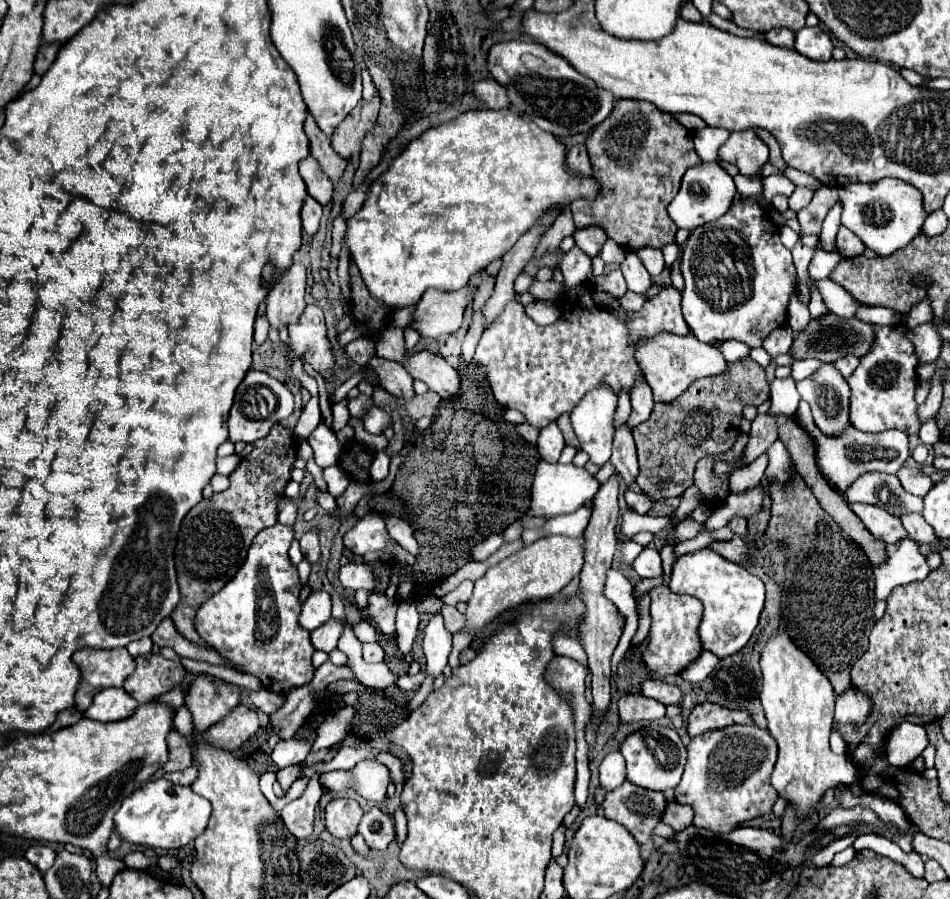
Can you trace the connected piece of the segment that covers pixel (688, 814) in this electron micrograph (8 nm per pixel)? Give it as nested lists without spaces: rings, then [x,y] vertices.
[[[669,800],[669,806],[667,806],[661,822],[669,824],[675,832],[685,830],[687,826],[693,824],[693,810],[689,810],[689,806],[677,804],[675,800]]]

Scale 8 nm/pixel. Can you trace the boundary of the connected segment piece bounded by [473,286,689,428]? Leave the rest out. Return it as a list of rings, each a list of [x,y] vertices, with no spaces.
[[[673,286],[661,290],[659,296],[645,300],[639,312],[625,310],[625,314],[627,320],[623,322],[615,318],[609,308],[597,306],[591,296],[581,296],[579,292],[569,290],[565,292],[565,300],[561,302],[559,320],[549,326],[539,326],[523,312],[521,304],[513,302],[507,304],[505,312],[483,332],[473,360],[485,370],[493,396],[503,408],[515,408],[525,416],[527,424],[535,428],[545,428],[561,414],[571,414],[577,402],[599,384],[607,384],[615,394],[619,394],[621,390],[631,392],[635,382],[643,378],[643,372],[635,360],[635,348],[641,340],[655,338],[661,332],[671,332],[677,336],[689,334],[689,326],[685,326],[681,314],[681,292]]]

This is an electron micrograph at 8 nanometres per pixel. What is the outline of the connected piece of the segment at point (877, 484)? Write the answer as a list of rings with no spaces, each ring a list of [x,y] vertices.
[[[887,472],[861,474],[845,490],[845,498],[849,504],[853,504],[853,502],[875,504],[875,506],[881,506],[893,514],[901,514],[905,510],[921,512],[921,502],[923,502],[923,498],[905,494],[903,486],[899,484],[899,478],[895,474],[887,474]]]

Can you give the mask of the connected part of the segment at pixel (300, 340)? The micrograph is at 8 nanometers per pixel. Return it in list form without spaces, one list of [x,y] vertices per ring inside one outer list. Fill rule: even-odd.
[[[309,304],[301,318],[289,326],[289,350],[287,358],[293,362],[293,356],[301,356],[303,362],[309,362],[327,382],[333,382],[333,352],[327,340],[325,316],[317,304]]]

